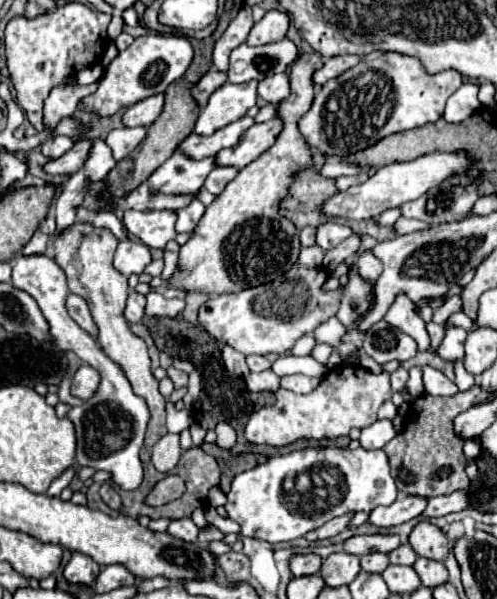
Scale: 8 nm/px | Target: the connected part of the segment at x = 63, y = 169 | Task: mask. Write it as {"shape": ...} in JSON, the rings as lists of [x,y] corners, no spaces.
{"shape":[[[78,141],[70,153],[64,153],[58,161],[50,161],[44,165],[44,171],[50,173],[50,175],[66,175],[66,173],[76,173],[84,167],[86,159],[88,159],[88,153],[92,149],[92,143],[90,141]]]}

